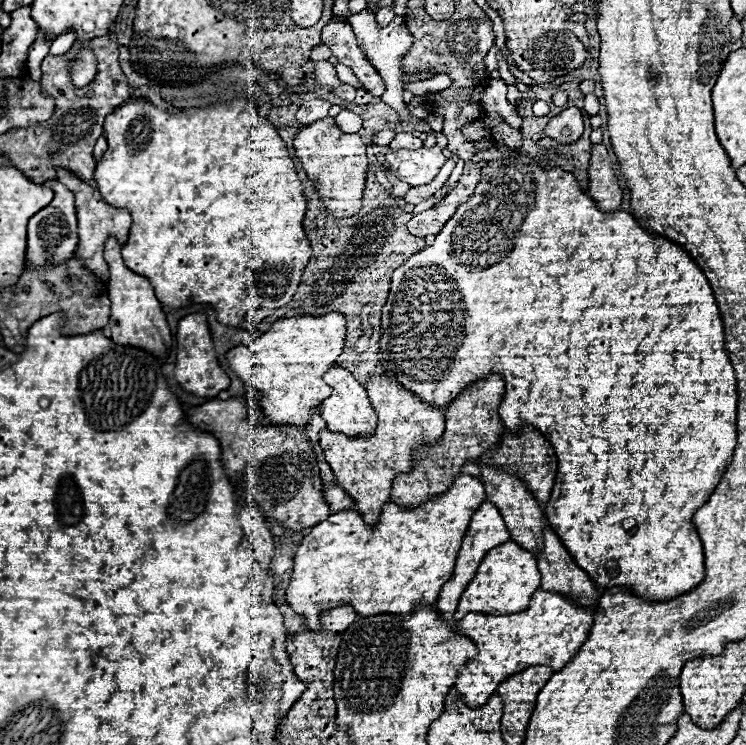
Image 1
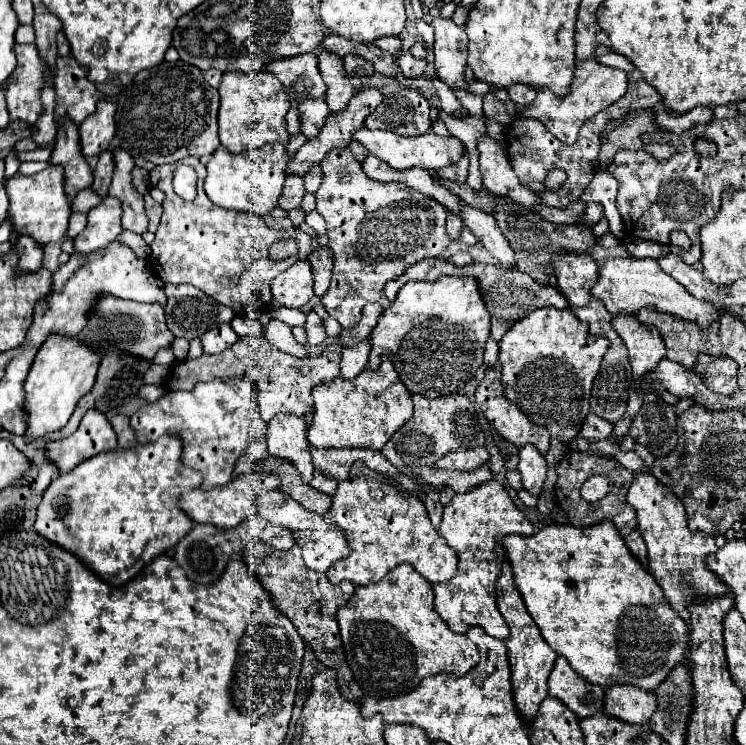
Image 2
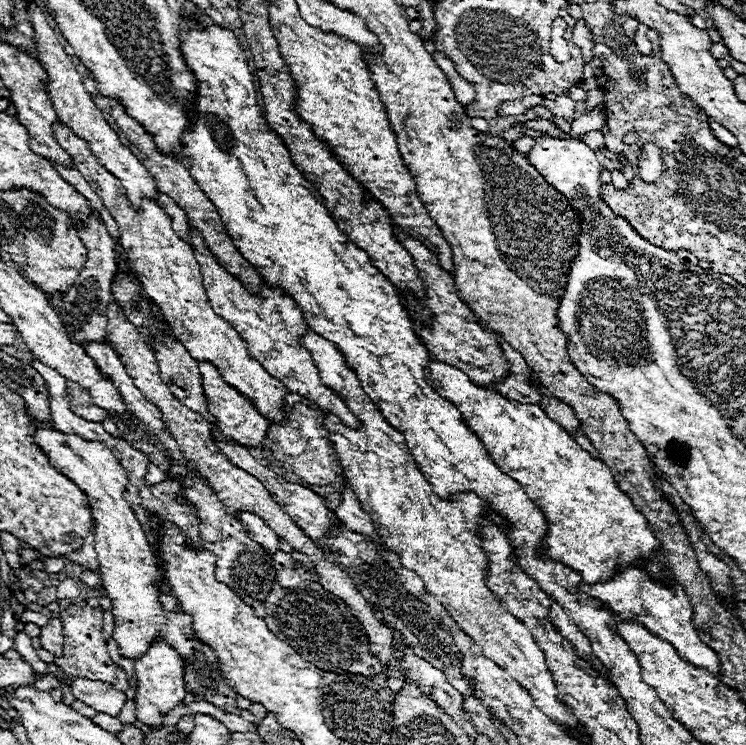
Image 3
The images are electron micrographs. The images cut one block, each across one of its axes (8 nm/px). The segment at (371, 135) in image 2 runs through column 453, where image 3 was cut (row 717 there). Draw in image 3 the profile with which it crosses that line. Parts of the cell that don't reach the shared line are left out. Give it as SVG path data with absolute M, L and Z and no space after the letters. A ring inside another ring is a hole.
M158 640L150 646L150 650L142 658L138 658L134 662L134 676L138 680L136 696L134 696L134 700L136 700L136 718L140 722L144 722L146 726L160 728L162 718L174 706L182 704L182 700L186 696L186 688L184 688L184 680L182 680L182 658L172 646Z

